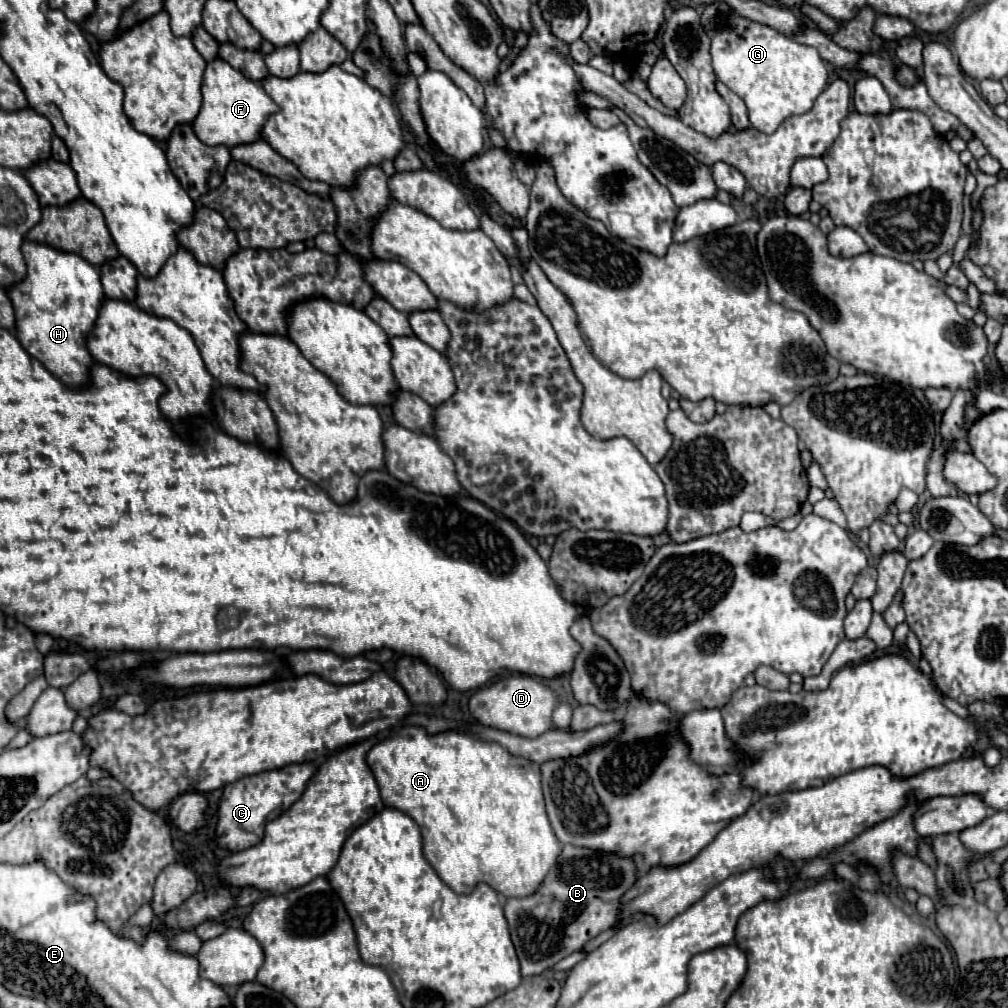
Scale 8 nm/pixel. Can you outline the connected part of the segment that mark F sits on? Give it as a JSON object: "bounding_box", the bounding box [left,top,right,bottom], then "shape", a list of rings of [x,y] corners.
{"bounding_box":[192,58,276,146],"shape":[[[222,58],[208,62],[202,84],[202,108],[192,124],[196,136],[208,146],[240,146],[240,142],[252,142],[252,138],[262,138],[262,126],[268,116],[276,110],[272,98],[264,92],[258,82],[252,82],[238,70],[234,70]]]}

